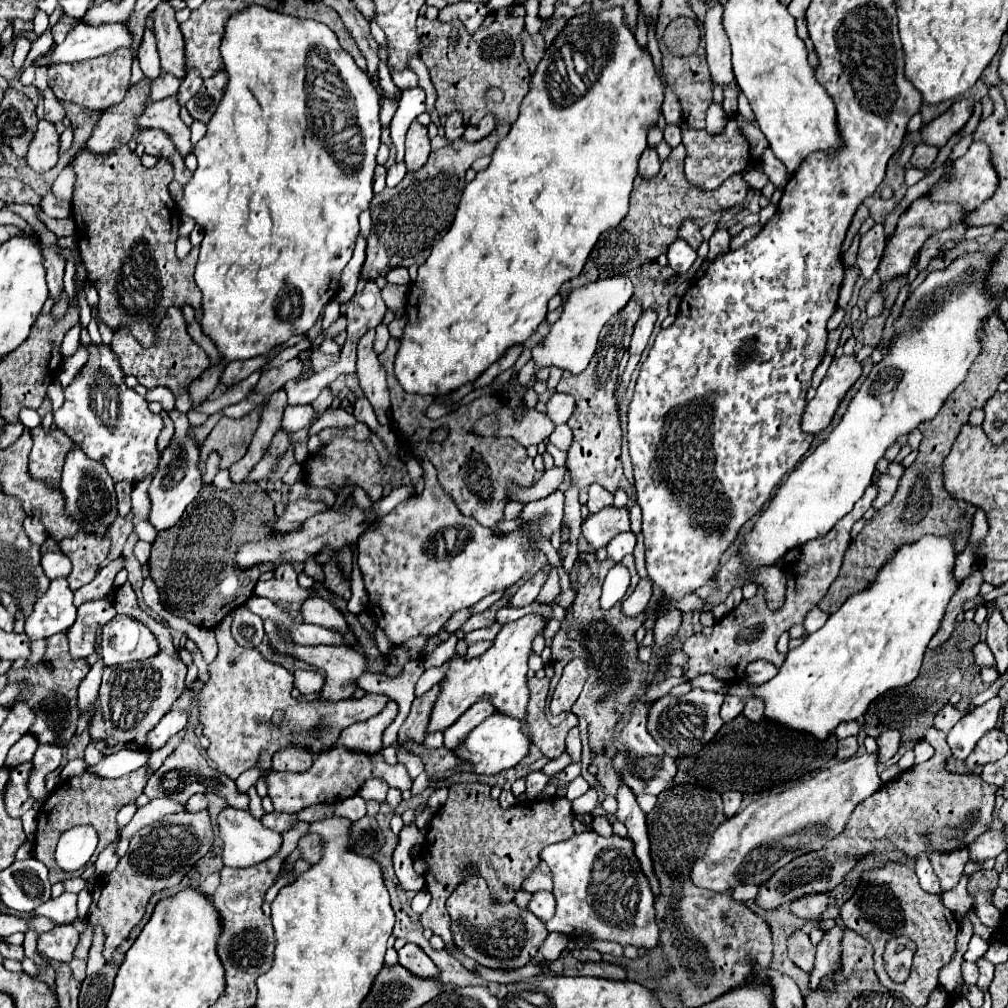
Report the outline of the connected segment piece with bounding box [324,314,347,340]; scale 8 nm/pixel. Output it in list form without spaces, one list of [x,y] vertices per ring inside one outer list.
[[[341,315],[330,327],[327,331],[324,332],[324,340],[334,338],[341,331],[346,330],[347,327],[347,317],[346,315]]]

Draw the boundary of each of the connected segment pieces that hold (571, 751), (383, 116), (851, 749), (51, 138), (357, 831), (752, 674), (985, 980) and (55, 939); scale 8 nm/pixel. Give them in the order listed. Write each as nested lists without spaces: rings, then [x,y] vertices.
[[[574,727],[568,733],[566,751],[573,761],[579,761],[579,759],[581,759],[582,743],[578,727]]]
[[[385,98],[380,108],[380,122],[383,127],[389,127],[392,117],[397,109],[398,99]]]
[[[847,737],[847,739],[841,739],[839,741],[839,747],[837,747],[837,757],[839,759],[851,759],[855,753],[857,753],[859,745],[857,745],[857,737]]]
[[[39,121],[39,127],[31,139],[29,151],[25,155],[27,165],[37,173],[47,173],[55,167],[59,159],[59,135],[53,123]]]
[[[365,815],[363,819],[359,819],[359,821],[355,821],[351,825],[351,831],[349,831],[349,849],[355,851],[357,855],[375,859],[377,853],[381,851],[383,843],[385,843],[385,835],[379,829],[375,817]]]
[[[755,661],[747,667],[747,677],[743,681],[747,681],[749,685],[757,685],[757,683],[765,683],[769,679],[773,679],[773,675],[777,673],[779,669],[769,663],[769,661]]]
[[[979,957],[977,959],[977,967],[979,967],[979,981],[977,981],[977,987],[979,989],[989,989],[991,985],[991,979],[993,979],[993,963],[989,963],[985,957]]]
[[[59,925],[53,931],[39,935],[37,949],[39,949],[39,953],[43,953],[45,957],[49,957],[53,961],[69,963],[73,959],[77,941],[79,941],[79,933],[73,925]]]

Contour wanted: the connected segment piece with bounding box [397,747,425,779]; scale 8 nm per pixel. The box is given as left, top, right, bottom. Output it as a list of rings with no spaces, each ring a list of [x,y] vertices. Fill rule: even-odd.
[[[402,747],[397,748],[397,759],[406,767],[412,779],[415,779],[425,769],[425,765],[419,757],[407,753]]]

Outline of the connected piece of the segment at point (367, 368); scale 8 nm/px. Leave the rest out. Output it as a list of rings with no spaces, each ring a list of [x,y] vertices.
[[[369,331],[361,337],[359,347],[357,347],[357,379],[359,387],[363,389],[365,397],[369,399],[377,421],[381,425],[391,423],[389,415],[389,391],[385,383],[385,371],[373,351],[373,337],[375,331]]]

